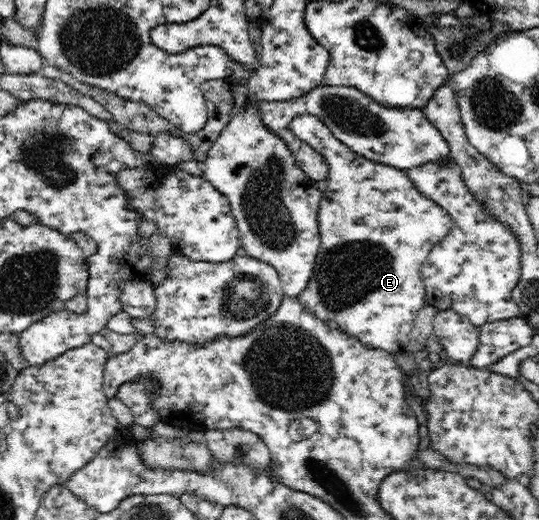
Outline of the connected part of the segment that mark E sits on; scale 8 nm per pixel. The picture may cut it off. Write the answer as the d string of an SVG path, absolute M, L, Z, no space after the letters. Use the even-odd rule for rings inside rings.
M303 114L297 115L290 123L291 131L303 142L308 143L317 150L326 160L328 165L328 183L327 189L324 191L321 203L318 211L318 230L320 237L320 249L316 257L316 265L313 270L313 275L309 279L309 283L303 289L303 293L298 295L298 300L307 308L307 310L313 312L313 315L317 316L322 322L329 323L335 328L339 328L341 332L345 332L347 336L353 336L353 339L359 340L365 348L381 349L385 352L395 353L400 351L409 343L409 333L413 329L413 321L417 317L421 308L426 304L426 290L424 284L424 278L422 277L422 268L427 261L429 252L433 250L449 233L451 227L453 227L453 220L450 219L449 214L441 208L441 206L435 204L433 200L426 198L415 187L415 184L409 179L406 174L406 170L397 169L388 165L383 165L375 161L371 161L369 158L363 158L360 154L355 153L349 146L345 145L340 138L337 138L332 130L324 124L324 121L318 119L313 115Z

